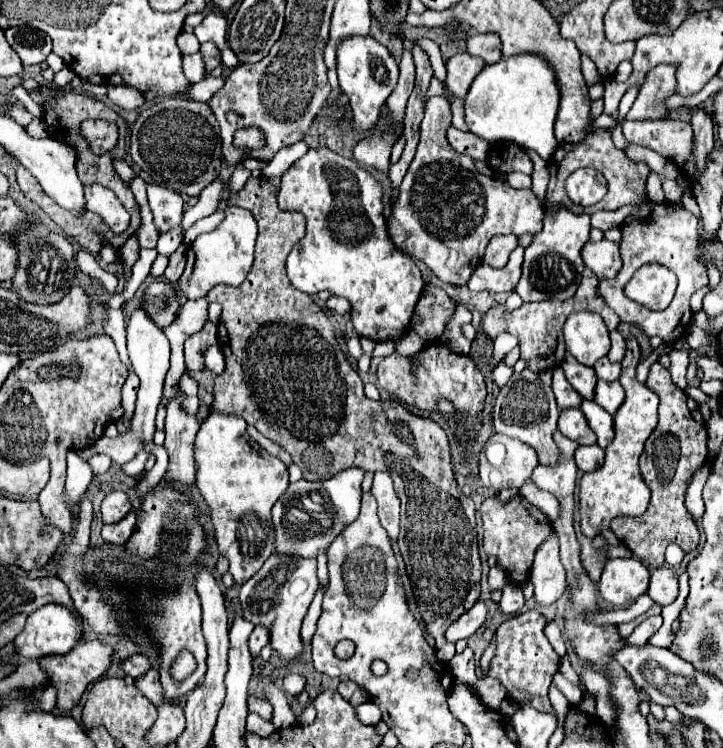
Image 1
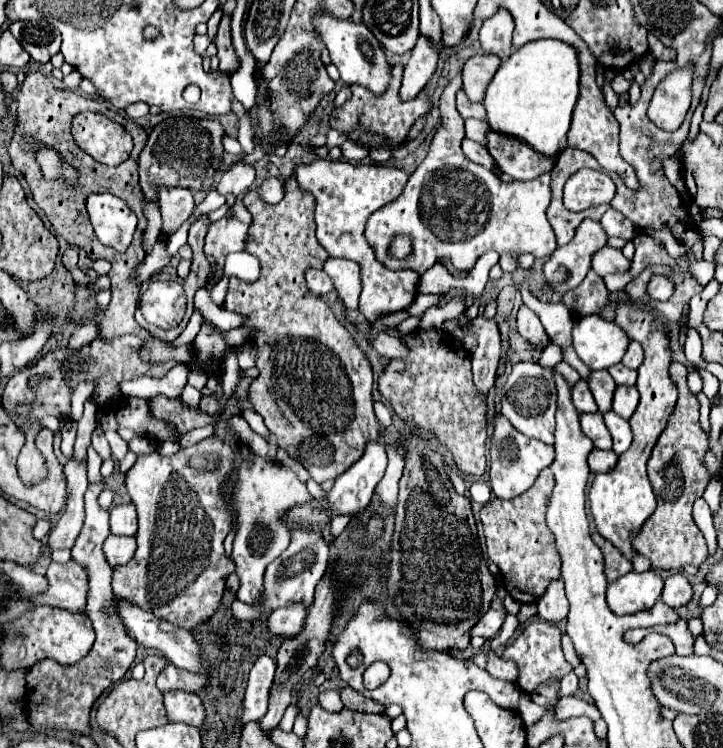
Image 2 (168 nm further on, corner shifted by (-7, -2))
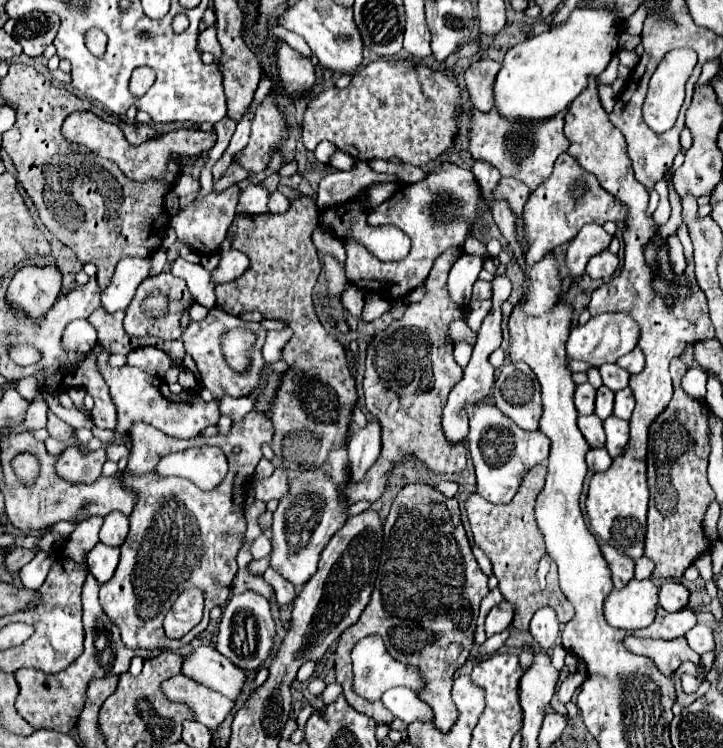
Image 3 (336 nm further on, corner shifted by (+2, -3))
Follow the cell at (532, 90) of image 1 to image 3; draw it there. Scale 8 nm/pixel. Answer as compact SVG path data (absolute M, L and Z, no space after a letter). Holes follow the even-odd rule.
M575 8L563 24L549 26L545 32L541 32L541 34L537 34L537 36L533 36L533 38L527 38L527 40L519 42L519 44L515 44L515 46L505 54L503 68L499 70L497 80L495 80L495 108L501 112L501 116L507 116L509 120L545 120L545 118L555 116L557 112L563 112L563 108L567 108L567 106L585 90L587 78L589 78L589 76L599 76L599 74L607 68L613 52L617 50L619 34L621 34L621 32L619 32L619 26L617 26L617 20L615 20L615 14L611 12L611 8L607 8L607 10L605 10L605 8Z

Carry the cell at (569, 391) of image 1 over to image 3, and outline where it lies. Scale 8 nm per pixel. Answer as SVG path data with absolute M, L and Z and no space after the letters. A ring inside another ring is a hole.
M589 382L577 386L577 390L575 390L575 406L577 406L579 414L593 414L593 410L595 410L595 394L597 394L597 390Z

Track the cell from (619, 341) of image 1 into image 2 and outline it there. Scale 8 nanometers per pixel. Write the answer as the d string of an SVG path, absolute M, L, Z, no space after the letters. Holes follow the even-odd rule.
M630 341L628 349L626 349L626 355L622 357L622 363L624 363L628 369L638 369L640 363L642 363L642 359L644 359L644 355L642 355L642 347L640 347L640 343Z

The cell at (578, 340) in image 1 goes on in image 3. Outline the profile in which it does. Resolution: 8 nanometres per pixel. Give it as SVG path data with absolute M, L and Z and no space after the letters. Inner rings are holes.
M601 314L601 316L593 316L587 324L575 326L569 334L567 340L567 354L571 360L585 360L591 362L595 366L607 364L607 362L617 362L621 356L629 354L637 342L639 342L639 324L627 316L627 314Z

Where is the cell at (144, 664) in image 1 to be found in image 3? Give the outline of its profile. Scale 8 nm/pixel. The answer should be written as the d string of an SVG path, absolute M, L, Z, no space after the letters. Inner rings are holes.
M173 676L171 680L163 682L163 692L173 702L189 704L195 710L195 716L201 724L209 730L215 730L223 724L223 720L233 710L233 702L227 700L223 694L193 682L187 676Z

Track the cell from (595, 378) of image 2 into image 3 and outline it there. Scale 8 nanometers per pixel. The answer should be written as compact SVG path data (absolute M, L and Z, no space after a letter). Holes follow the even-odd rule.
M601 386L601 388L597 390L595 414L597 414L601 420L605 420L605 418L609 418L609 416L613 414L613 398L615 398L615 394L613 394L607 386Z

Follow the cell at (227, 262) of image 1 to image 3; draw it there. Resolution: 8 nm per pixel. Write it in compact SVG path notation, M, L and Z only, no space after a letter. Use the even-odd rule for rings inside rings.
M237 184L235 186L229 186L223 192L211 192L205 198L191 202L179 214L175 214L171 218L171 228L175 230L177 238L181 238L183 244L195 248L201 256L213 254L215 250L219 250L219 246L225 240L227 230L229 230L229 226L231 226L231 222L235 218L235 206L239 202L239 194L241 194L241 190L239 190Z

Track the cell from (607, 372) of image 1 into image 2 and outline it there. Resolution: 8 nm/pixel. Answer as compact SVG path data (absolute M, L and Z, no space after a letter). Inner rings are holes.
M622 363L612 365L612 367L608 369L608 373L612 375L612 379L614 379L618 385L634 385L634 383L636 383L636 371L624 367Z

